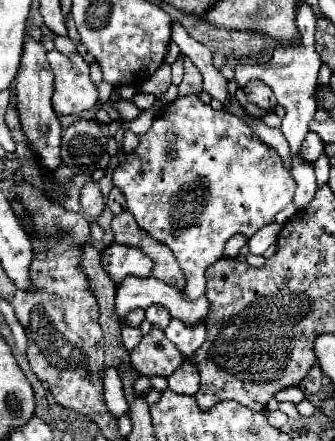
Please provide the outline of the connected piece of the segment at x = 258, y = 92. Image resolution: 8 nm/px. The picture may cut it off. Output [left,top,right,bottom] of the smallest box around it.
[243,79,277,109]

